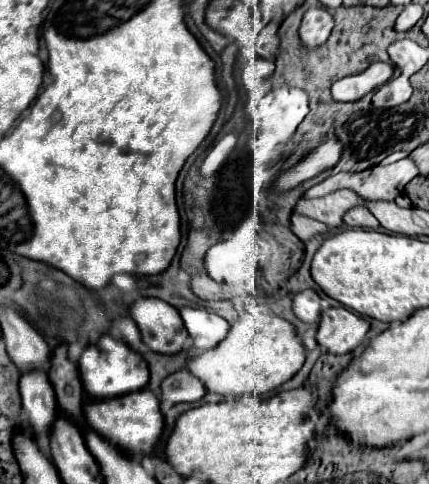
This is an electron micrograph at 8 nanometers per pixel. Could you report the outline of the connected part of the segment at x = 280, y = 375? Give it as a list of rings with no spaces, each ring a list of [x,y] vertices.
[[[258,314],[234,322],[228,336],[214,350],[206,350],[190,358],[186,362],[186,370],[194,374],[208,392],[220,396],[260,396],[290,380],[302,368],[304,356],[304,346],[296,338],[292,324],[272,314]]]

